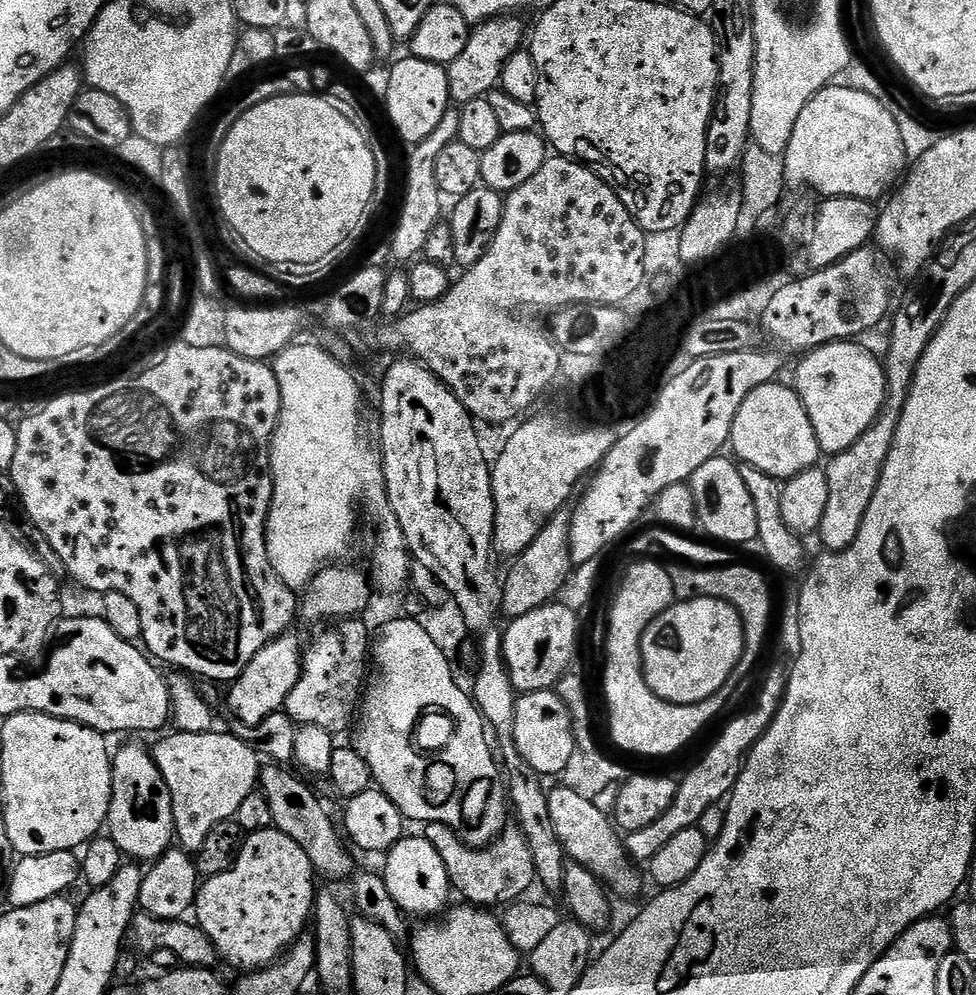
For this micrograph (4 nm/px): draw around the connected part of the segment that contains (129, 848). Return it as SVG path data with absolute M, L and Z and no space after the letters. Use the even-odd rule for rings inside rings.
M124 744L117 752L115 749L112 756L112 801L106 828L121 853L136 862L154 861L173 847L176 827L170 790L147 747Z

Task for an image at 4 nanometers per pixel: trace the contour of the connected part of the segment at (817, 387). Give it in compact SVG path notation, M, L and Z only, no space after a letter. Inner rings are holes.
M837 340L835 344L824 344L820 348L813 348L807 354L799 357L800 364L795 365L797 372L796 392L800 395L800 400L806 406L806 414L810 414L810 422L814 426L814 434L818 434L818 442L820 443L820 451L824 454L835 454L846 450L850 446L854 446L854 442L858 442L858 438L862 438L862 434L876 420L876 416L880 413L880 408L884 405L884 365L868 348L863 348L860 342L852 340Z

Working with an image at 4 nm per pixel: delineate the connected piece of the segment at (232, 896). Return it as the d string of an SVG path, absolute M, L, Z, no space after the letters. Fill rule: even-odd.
M276 827L261 832L253 832L245 839L238 858L230 870L217 876L207 877L199 885L194 905L194 920L201 930L214 942L219 959L232 960L240 970L259 970L276 963L285 951L292 947L309 927L313 915L313 904L316 902L318 885L316 886L314 871L310 858L298 842L288 837Z

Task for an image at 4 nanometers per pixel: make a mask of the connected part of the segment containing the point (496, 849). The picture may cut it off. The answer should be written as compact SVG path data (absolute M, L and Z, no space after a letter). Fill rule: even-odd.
M429 824L423 829L423 836L438 850L442 862L446 862L448 881L457 893L465 896L472 906L507 906L519 901L520 896L531 884L537 883L534 854L530 854L530 846L526 842L519 827L508 826L488 845L487 848L471 848L463 844L456 833L444 824Z

